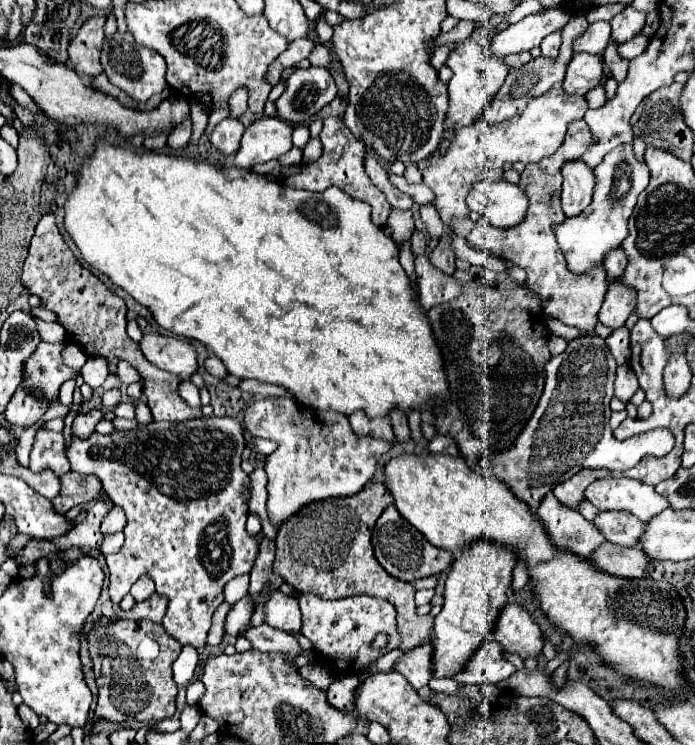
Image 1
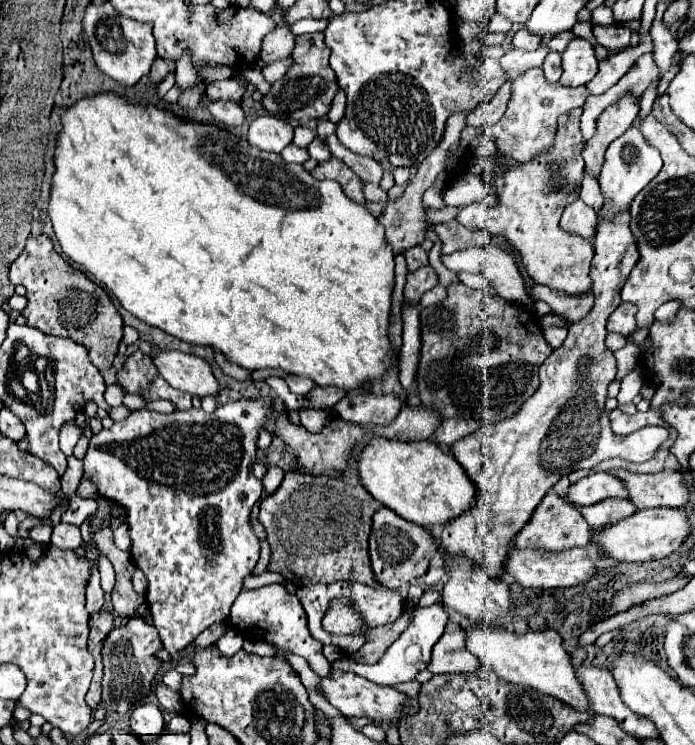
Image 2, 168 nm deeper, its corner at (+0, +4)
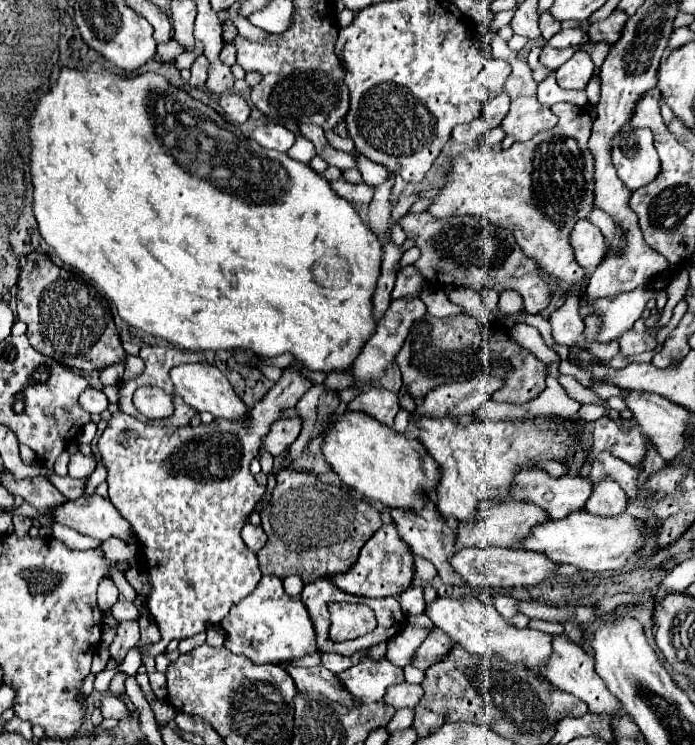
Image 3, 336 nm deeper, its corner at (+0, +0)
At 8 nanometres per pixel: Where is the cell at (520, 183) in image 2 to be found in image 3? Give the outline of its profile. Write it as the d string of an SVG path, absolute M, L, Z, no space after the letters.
M556 103L552 105L552 111L558 117L558 125L552 131L538 133L526 143L514 143L506 151L502 151L500 147L482 145L480 149L470 149L454 159L448 181L442 193L434 197L434 203L428 211L438 219L446 219L452 215L478 215L488 219L490 223L496 223L496 227L510 229L524 255L534 259L538 263L538 269L560 281L578 283L584 279L586 273L574 259L574 251L568 243L568 233L572 231L572 225L578 219L586 217L594 205L592 155L586 147L592 119L584 107L576 107L572 103Z

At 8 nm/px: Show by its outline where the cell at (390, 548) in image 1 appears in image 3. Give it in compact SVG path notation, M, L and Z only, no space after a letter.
M384 523L362 547L358 561L354 567L344 573L332 577L332 583L336 583L342 591L348 591L352 595L362 595L362 597L398 597L402 591L406 591L412 585L414 577L414 553L408 551L408 543L396 535L396 525L394 523Z

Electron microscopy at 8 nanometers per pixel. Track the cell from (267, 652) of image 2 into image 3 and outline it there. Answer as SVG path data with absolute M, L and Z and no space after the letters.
M316 651L316 653L312 655L306 655L302 658L293 660L291 662L292 665L294 666L300 666L300 667L312 667L312 666L317 666L320 665L321 663L321 651Z

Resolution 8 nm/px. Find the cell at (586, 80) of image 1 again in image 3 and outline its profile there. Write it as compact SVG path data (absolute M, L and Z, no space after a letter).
M576 51L560 69L556 69L556 79L562 89L584 89L594 73L594 63L586 51Z

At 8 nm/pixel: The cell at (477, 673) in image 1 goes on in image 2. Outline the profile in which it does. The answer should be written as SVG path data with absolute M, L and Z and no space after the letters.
M464 631L444 633L438 643L432 647L432 659L428 671L434 675L440 673L472 673L480 667L476 655L464 647Z

